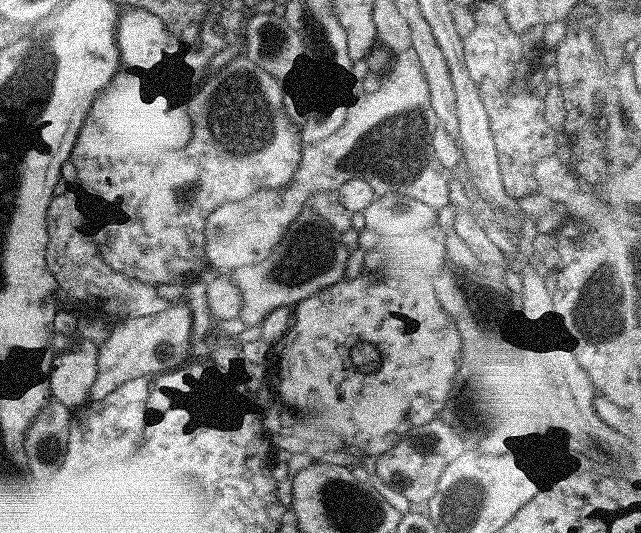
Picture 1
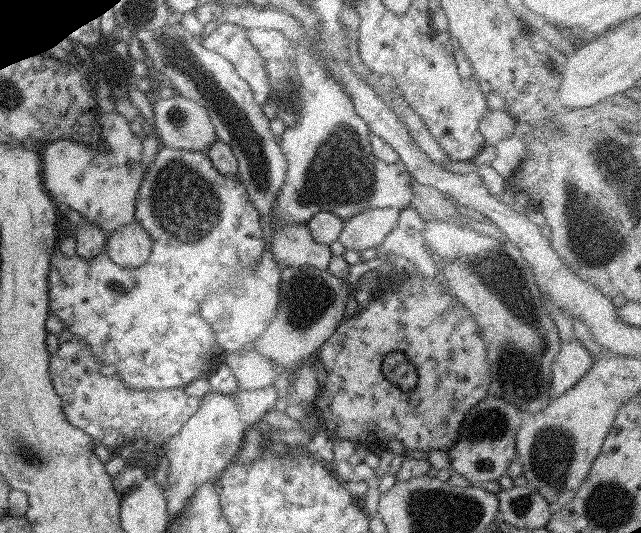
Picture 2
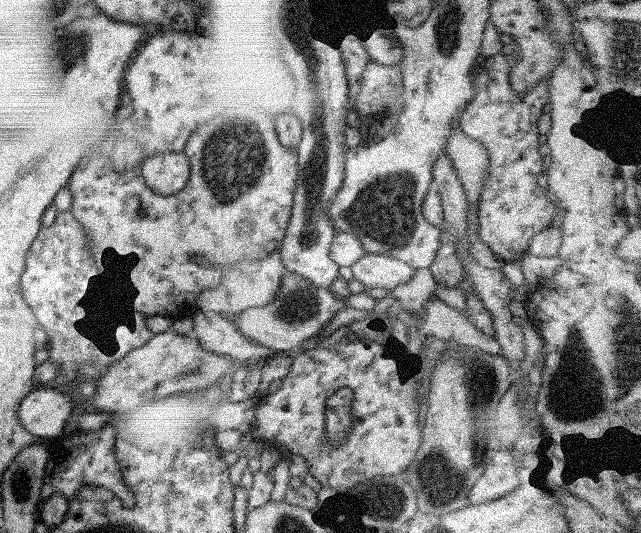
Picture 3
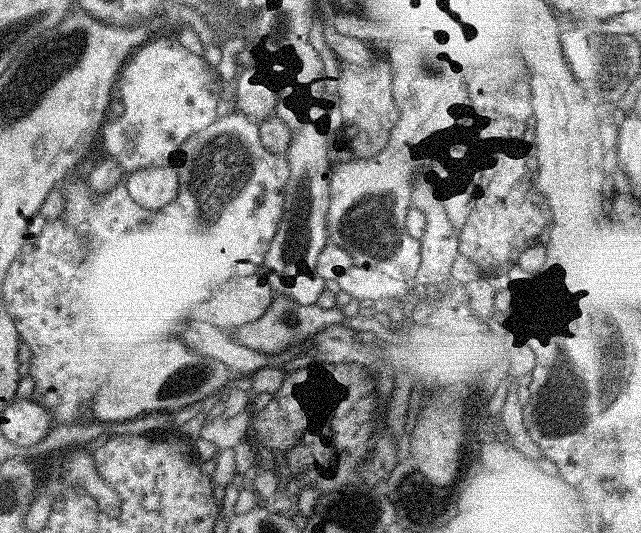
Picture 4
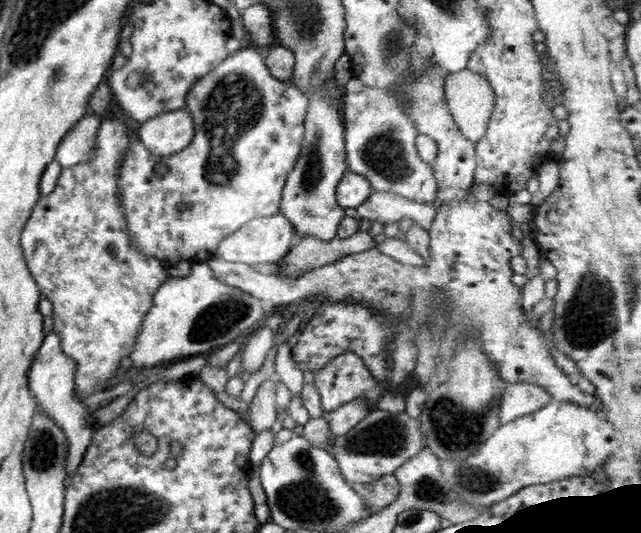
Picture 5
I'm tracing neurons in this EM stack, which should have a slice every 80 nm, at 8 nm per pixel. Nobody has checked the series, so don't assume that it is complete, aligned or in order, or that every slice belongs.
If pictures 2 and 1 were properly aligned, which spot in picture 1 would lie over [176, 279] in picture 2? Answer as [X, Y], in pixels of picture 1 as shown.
[200, 180]

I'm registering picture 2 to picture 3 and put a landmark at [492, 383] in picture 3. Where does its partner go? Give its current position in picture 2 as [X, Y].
[519, 273]

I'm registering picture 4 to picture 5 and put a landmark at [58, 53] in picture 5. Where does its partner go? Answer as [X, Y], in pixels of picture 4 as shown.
[51, 102]

